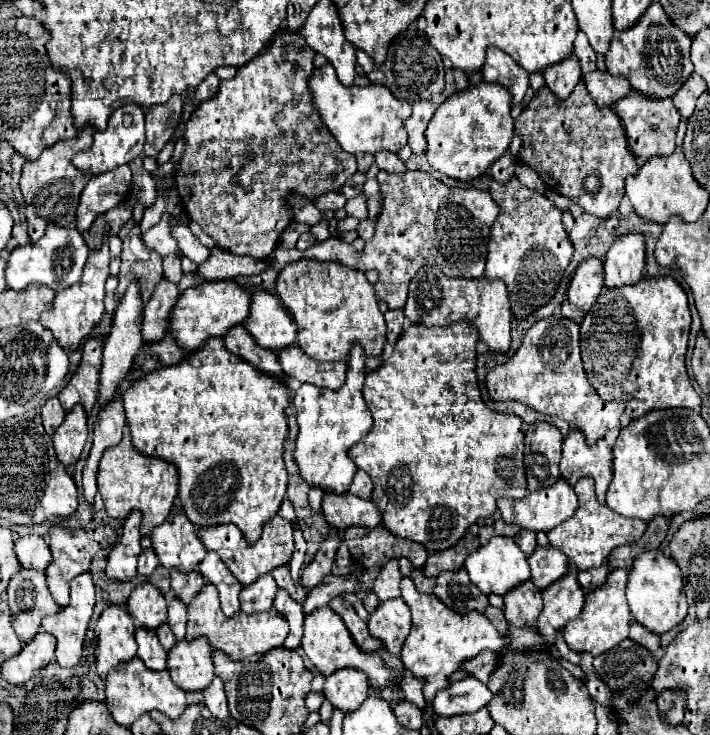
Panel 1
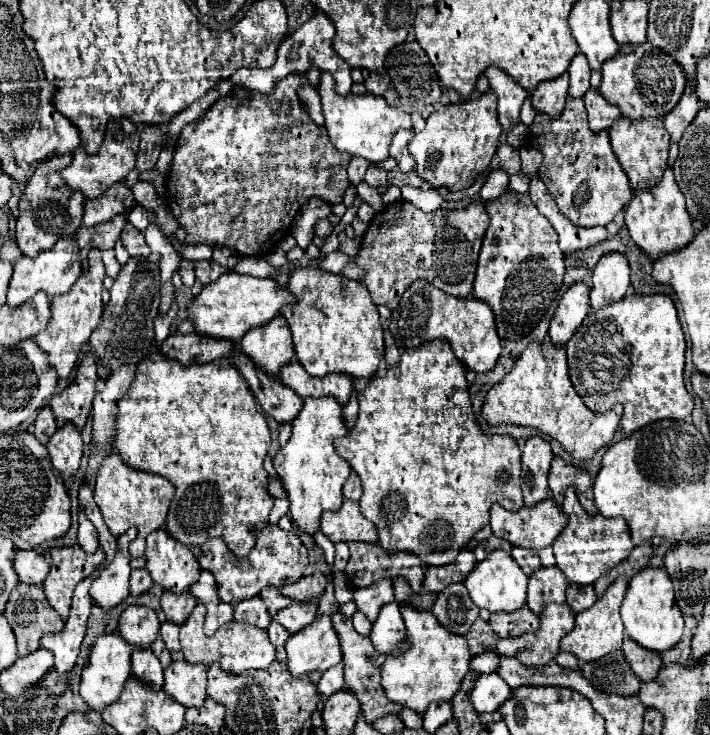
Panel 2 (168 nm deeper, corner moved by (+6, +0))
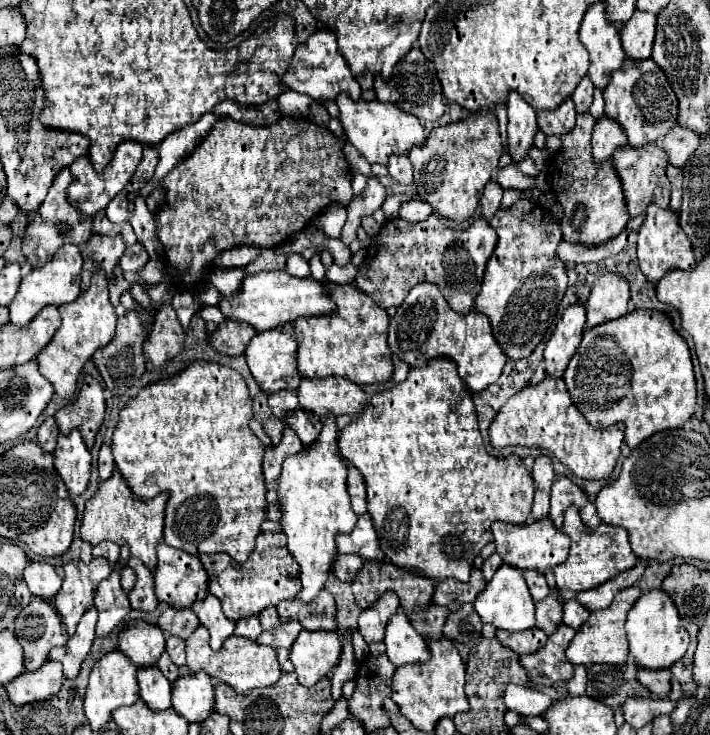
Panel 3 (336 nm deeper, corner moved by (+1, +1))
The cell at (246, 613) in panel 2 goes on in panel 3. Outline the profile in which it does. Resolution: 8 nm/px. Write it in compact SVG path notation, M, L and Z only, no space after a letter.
M258 617L240 619L240 621L236 623L236 629L234 629L234 635L240 635L240 637L244 637L244 639L250 639L250 641L256 641L260 633L262 633L262 627L260 627L260 621L258 621Z

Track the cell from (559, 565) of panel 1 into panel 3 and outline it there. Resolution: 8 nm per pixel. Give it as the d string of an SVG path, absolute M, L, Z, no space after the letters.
M550 593L550 597L544 603L536 605L536 625L546 635L552 635L560 623L562 623L562 603L558 601L556 593Z

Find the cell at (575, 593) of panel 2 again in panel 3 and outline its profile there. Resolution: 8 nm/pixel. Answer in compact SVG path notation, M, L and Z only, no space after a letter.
M570 599L564 603L564 615L562 615L562 623L572 627L572 629L580 629L586 621L588 621L588 611L586 607L580 607L580 603L576 603L576 599Z

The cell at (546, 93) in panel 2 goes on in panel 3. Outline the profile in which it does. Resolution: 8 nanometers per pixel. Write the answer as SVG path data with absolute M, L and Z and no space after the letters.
M572 99L558 107L556 111L538 111L538 127L544 135L564 135L574 129L576 109Z

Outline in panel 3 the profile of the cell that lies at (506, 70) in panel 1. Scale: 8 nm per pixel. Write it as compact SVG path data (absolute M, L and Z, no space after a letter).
M512 91L508 99L508 155L512 157L512 163L520 163L528 157L536 133L536 111Z

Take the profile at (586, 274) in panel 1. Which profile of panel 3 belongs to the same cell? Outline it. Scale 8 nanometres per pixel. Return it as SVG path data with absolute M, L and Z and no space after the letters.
M582 303L570 305L562 313L562 319L558 321L558 325L544 349L544 373L548 377L564 375L572 355L576 353L576 349L582 341L584 315L586 315L586 311L584 311Z

